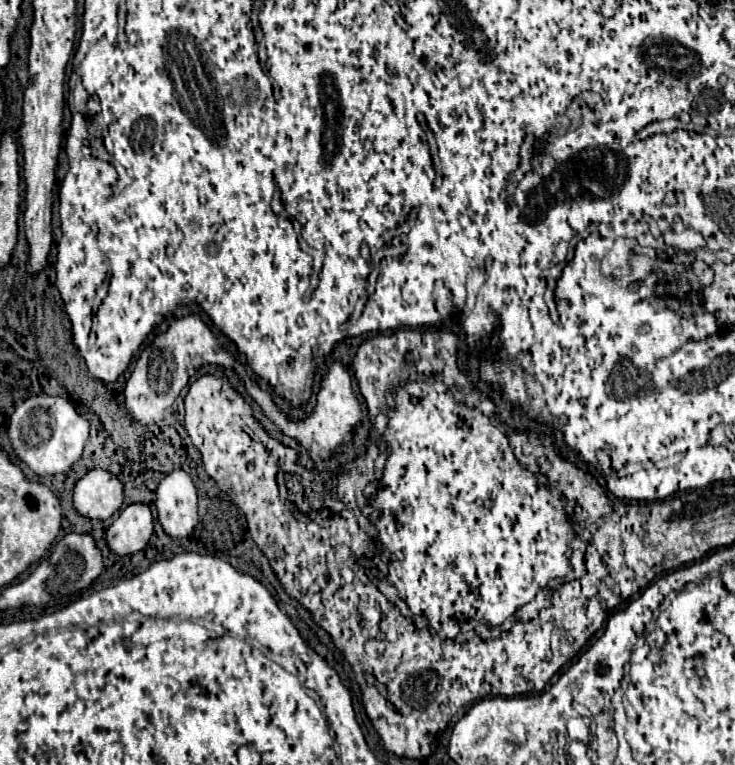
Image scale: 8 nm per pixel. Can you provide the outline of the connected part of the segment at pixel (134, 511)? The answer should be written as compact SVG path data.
M128 505L106 531L112 553L126 557L142 551L152 537L152 513L148 505Z

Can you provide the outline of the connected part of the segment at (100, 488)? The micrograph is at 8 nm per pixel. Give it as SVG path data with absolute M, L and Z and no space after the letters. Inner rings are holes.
M104 469L88 471L74 487L74 509L88 519L110 519L124 501L124 489L116 475Z

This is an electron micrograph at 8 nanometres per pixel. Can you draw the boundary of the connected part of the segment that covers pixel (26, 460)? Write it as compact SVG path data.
M36 395L26 399L12 413L6 433L12 445L14 455L36 475L62 475L68 473L74 463L80 461L82 449L88 441L88 421L76 413L72 403L64 397L52 395Z

